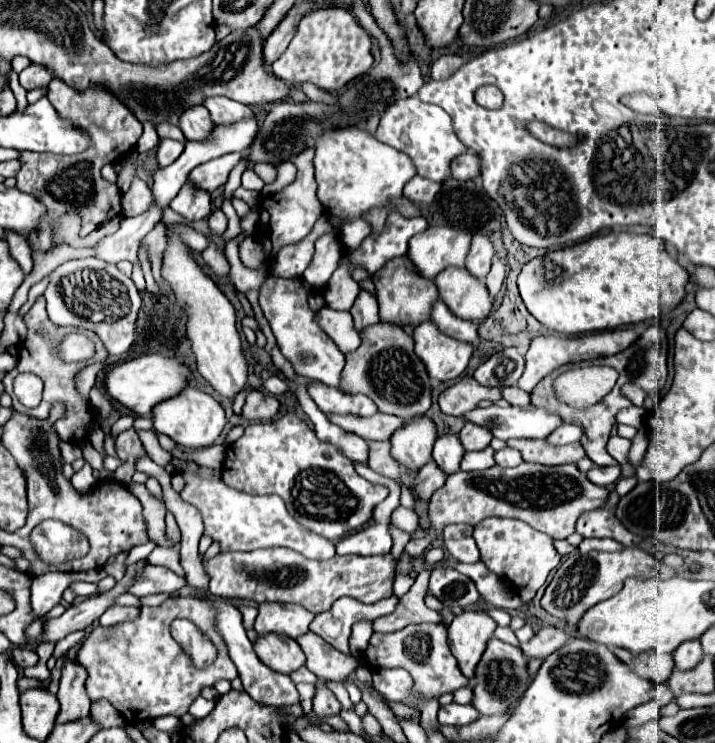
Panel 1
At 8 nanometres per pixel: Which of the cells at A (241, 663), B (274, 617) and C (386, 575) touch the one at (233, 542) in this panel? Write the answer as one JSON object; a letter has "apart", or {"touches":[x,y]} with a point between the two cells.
{"A":"apart","B":"apart","C":{"touches":[281,547]}}

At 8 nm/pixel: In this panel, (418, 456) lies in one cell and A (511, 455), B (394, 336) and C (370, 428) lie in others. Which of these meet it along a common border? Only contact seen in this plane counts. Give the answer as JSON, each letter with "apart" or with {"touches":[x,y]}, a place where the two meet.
{"A":"apart","B":{"touches":[414,418]},"C":{"touches":[397,429]}}

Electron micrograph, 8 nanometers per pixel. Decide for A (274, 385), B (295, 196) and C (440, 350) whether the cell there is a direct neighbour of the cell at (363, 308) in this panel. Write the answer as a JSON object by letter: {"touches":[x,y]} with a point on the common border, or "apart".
{"A":"apart","B":"apart","C":"apart"}

